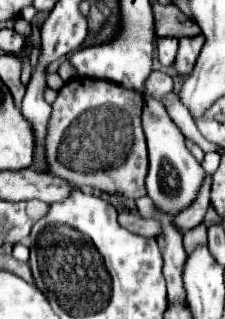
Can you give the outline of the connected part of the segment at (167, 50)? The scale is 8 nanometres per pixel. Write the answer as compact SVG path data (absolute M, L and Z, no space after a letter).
M159 38L157 40L157 56L159 56L161 66L173 66L175 56L177 56L177 46L179 46L177 38Z

